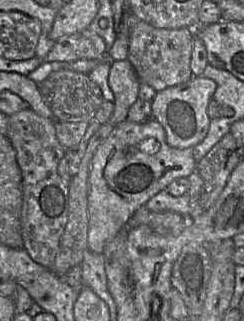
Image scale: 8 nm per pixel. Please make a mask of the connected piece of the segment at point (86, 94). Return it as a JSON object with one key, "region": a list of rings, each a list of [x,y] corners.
{"region":[[[62,69],[38,84],[45,104],[56,121],[88,122],[105,101],[101,89],[87,74]]]}

